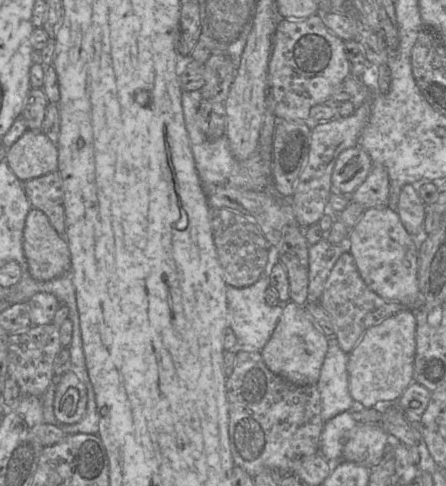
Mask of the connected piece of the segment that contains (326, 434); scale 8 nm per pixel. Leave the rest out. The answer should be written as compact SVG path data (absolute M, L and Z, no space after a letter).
M345 411L324 423L318 454L332 463L340 461L348 434L357 424L351 411Z

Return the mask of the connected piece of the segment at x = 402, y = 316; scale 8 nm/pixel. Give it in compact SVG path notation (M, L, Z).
M401 311L367 329L348 353L349 391L357 407L372 408L383 401L397 401L414 381L416 314Z

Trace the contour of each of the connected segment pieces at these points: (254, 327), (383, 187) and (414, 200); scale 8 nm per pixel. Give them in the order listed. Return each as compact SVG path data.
M263 274L256 283L236 288L227 286L227 326L230 327L236 338L236 352L239 350L260 352L270 339L283 311L283 305L269 306L265 302L265 291L269 287L269 277Z
M372 163L367 177L349 198L351 202L358 203L365 209L387 207L389 190L390 179L386 168L381 164Z
M412 184L402 187L396 213L404 228L410 235L415 236L417 241L426 236L424 233L425 206Z

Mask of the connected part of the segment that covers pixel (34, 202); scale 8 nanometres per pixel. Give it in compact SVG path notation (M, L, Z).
M58 170L23 182L32 207L41 210L56 232L65 236L63 179Z

